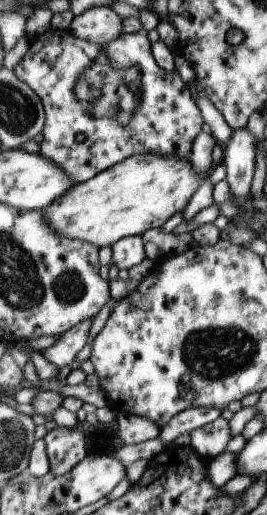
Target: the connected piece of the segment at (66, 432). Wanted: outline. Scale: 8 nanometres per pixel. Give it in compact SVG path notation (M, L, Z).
M56 427L44 436L51 474L64 476L87 456L84 433L73 427Z

